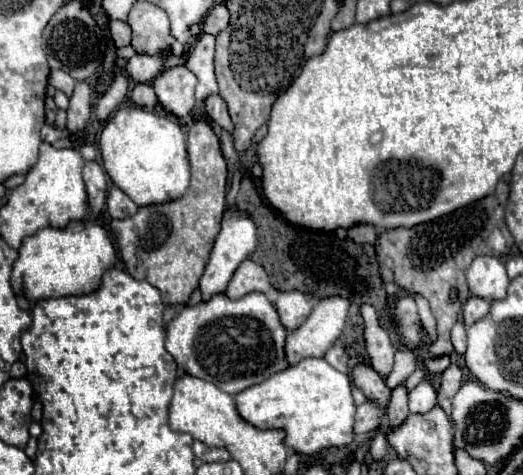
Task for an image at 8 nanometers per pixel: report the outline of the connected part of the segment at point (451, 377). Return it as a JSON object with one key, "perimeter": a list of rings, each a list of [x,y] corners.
{"perimeter":[[[450,364],[444,374],[442,374],[442,382],[440,382],[440,390],[438,390],[438,404],[450,412],[452,410],[452,398],[456,396],[456,392],[460,390],[464,382],[464,374],[456,364]]]}

